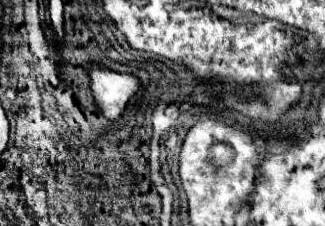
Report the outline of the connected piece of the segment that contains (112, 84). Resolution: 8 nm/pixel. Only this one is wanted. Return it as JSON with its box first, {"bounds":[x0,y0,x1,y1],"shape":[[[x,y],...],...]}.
{"bounds":[89,65,141,119],"shape":[[[93,65],[89,75],[91,75],[91,91],[95,95],[97,107],[103,111],[107,119],[117,119],[123,113],[125,103],[141,85],[139,79],[135,79],[135,75],[115,73],[99,65]]]}

